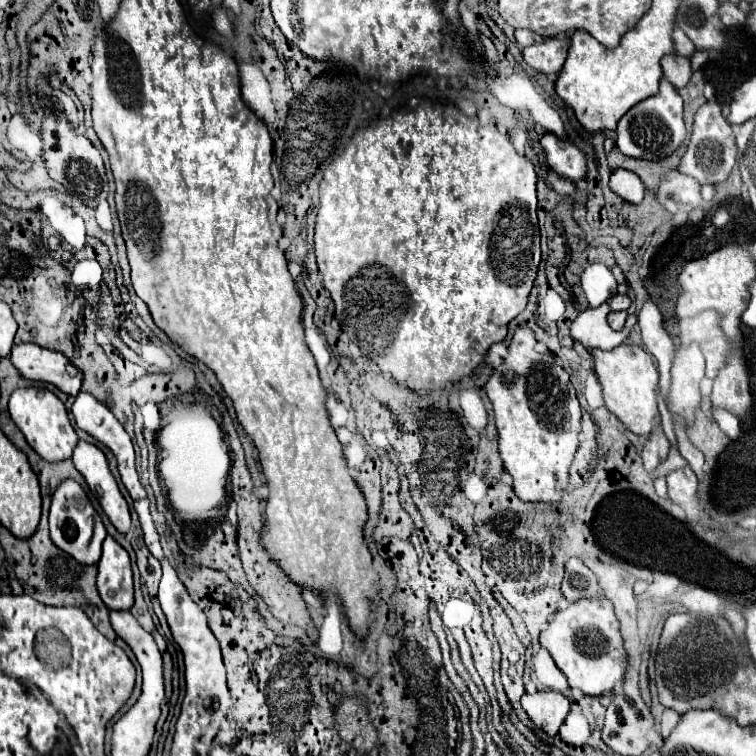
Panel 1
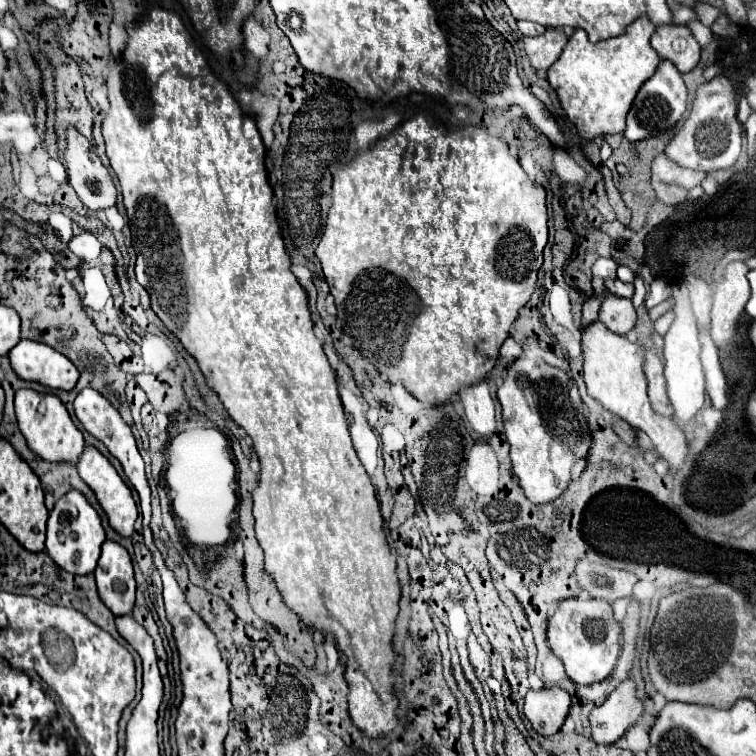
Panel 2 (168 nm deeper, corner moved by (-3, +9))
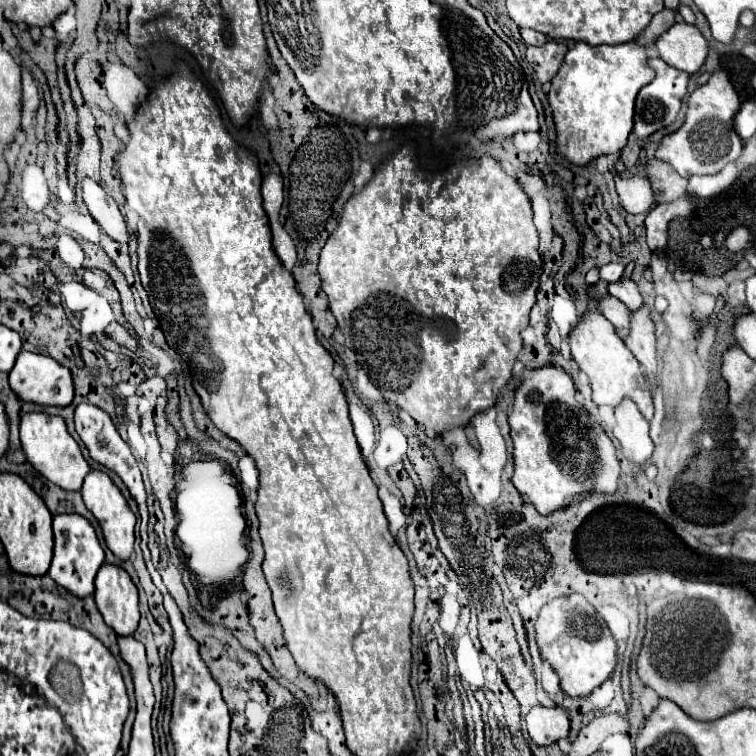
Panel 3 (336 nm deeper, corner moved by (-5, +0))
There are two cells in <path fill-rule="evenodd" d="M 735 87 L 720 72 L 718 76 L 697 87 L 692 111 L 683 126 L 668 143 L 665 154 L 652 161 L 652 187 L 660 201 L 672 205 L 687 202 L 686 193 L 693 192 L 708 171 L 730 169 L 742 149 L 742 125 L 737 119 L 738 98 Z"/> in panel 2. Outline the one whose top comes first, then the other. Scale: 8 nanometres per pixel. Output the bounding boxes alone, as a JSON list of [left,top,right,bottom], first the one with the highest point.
[[666,72,742,173],[651,154,707,205]]

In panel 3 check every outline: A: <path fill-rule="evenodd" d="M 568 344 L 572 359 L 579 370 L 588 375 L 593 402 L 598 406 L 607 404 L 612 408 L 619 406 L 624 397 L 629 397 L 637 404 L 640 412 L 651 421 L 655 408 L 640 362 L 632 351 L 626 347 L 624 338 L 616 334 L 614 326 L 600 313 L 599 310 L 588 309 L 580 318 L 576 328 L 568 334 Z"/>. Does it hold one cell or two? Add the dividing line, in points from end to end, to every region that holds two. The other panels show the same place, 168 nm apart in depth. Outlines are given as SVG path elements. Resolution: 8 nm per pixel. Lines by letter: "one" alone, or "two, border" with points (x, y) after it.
A: one

